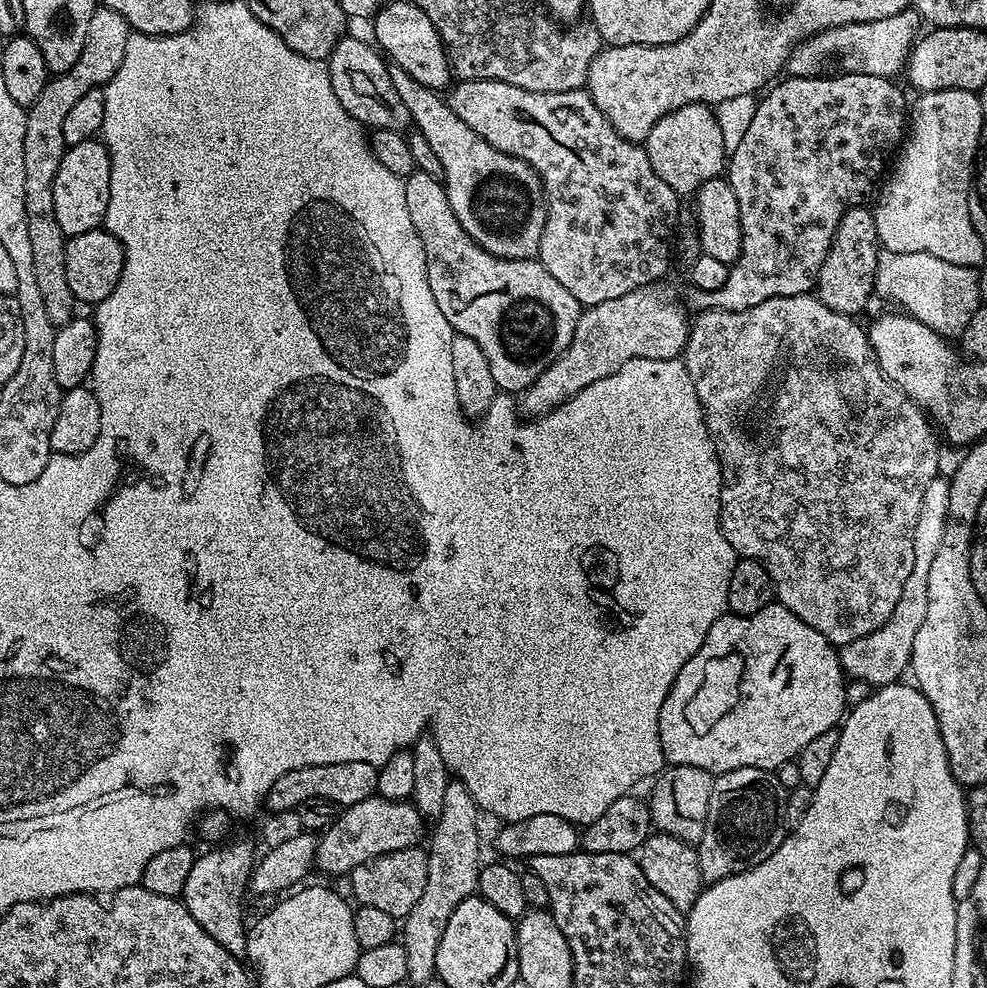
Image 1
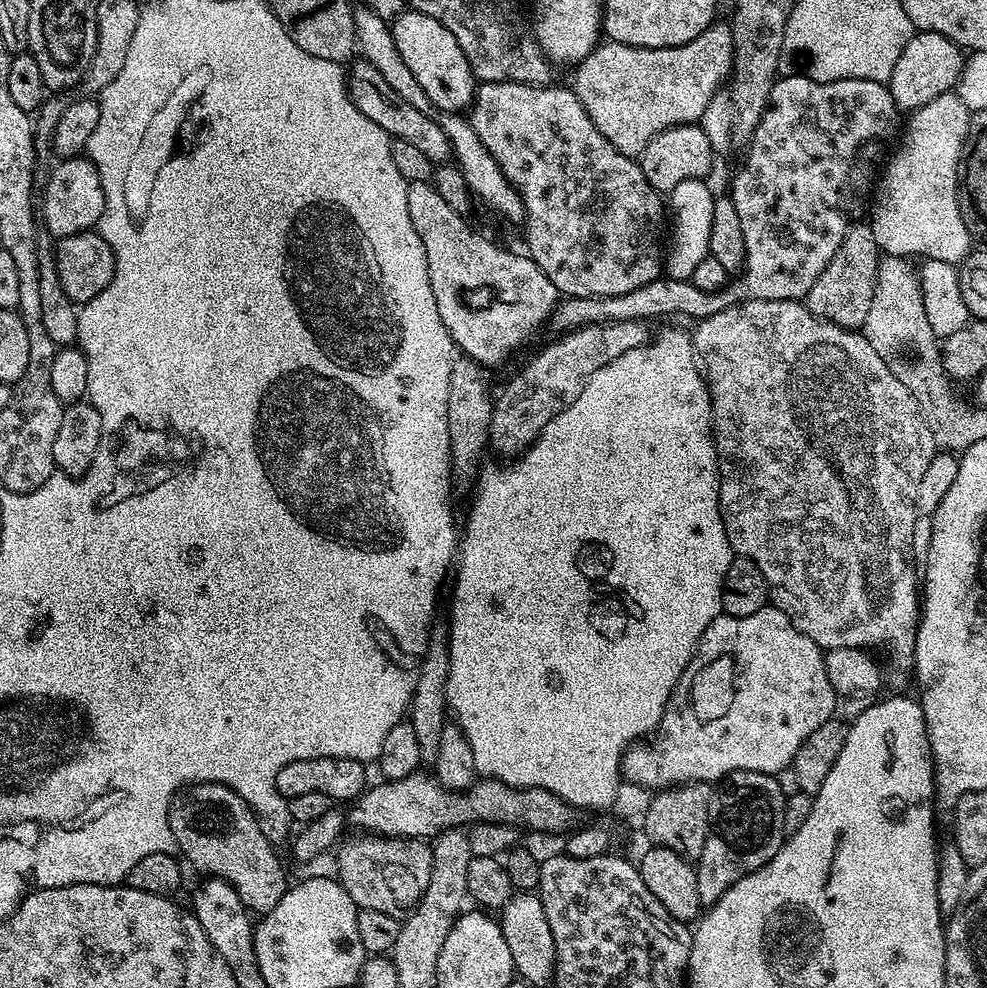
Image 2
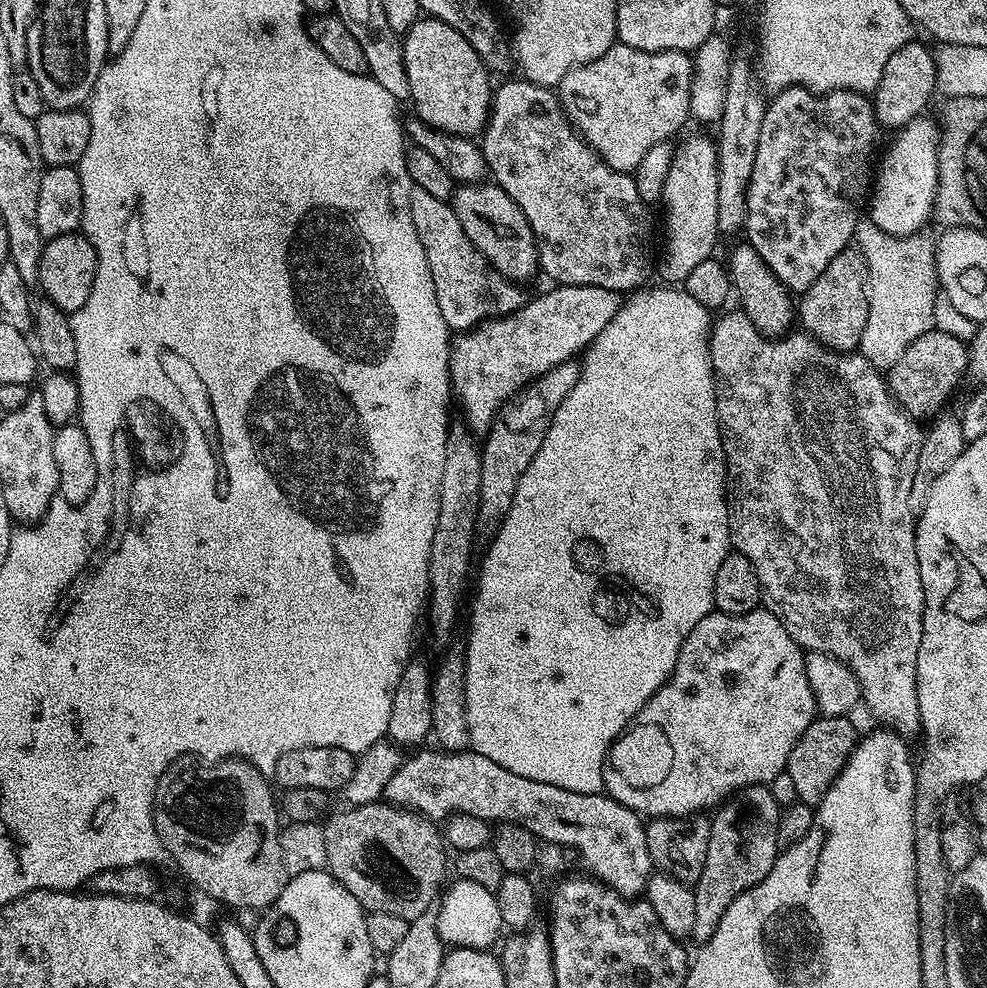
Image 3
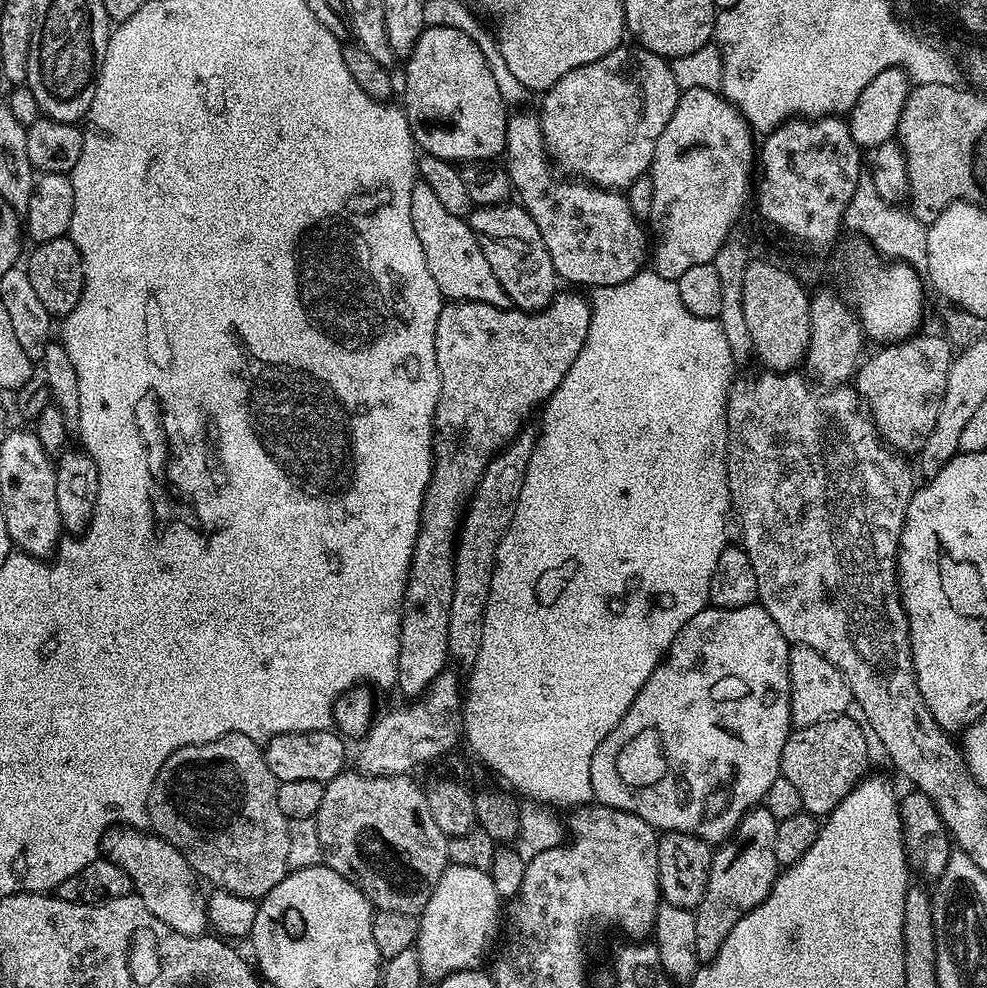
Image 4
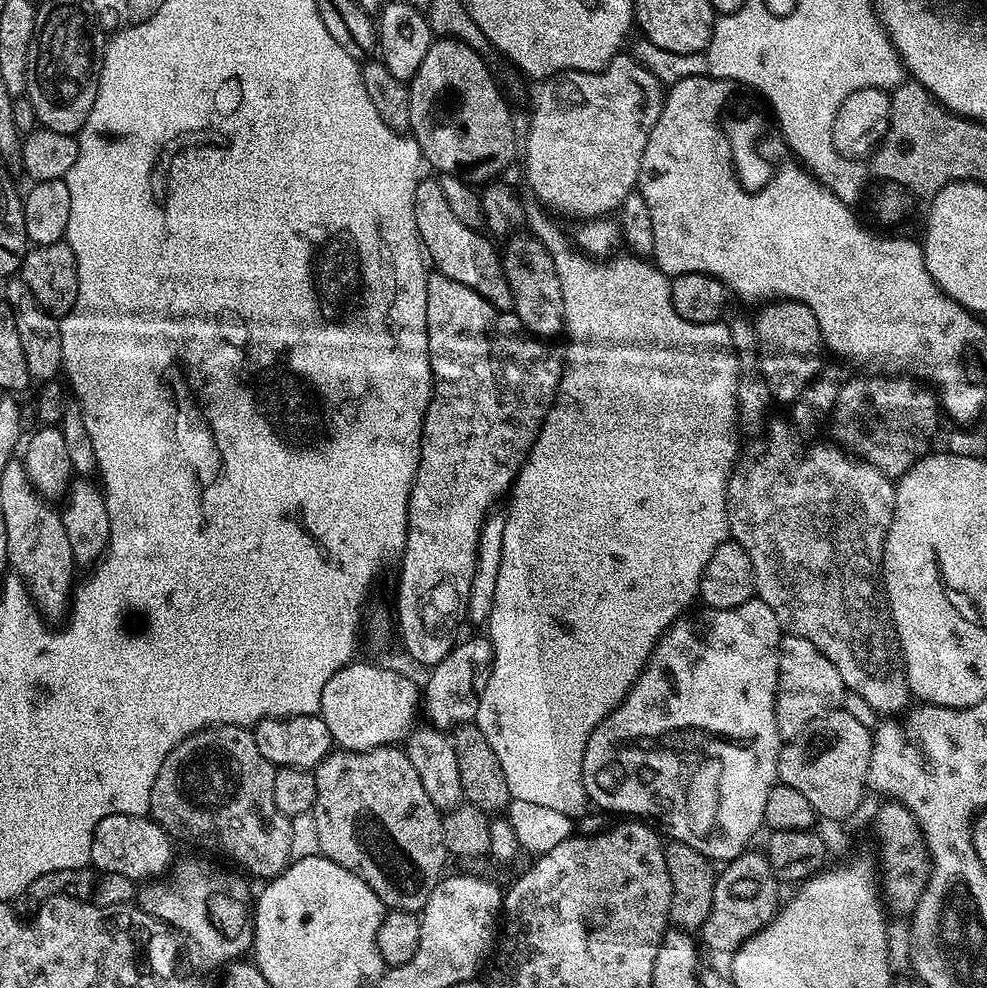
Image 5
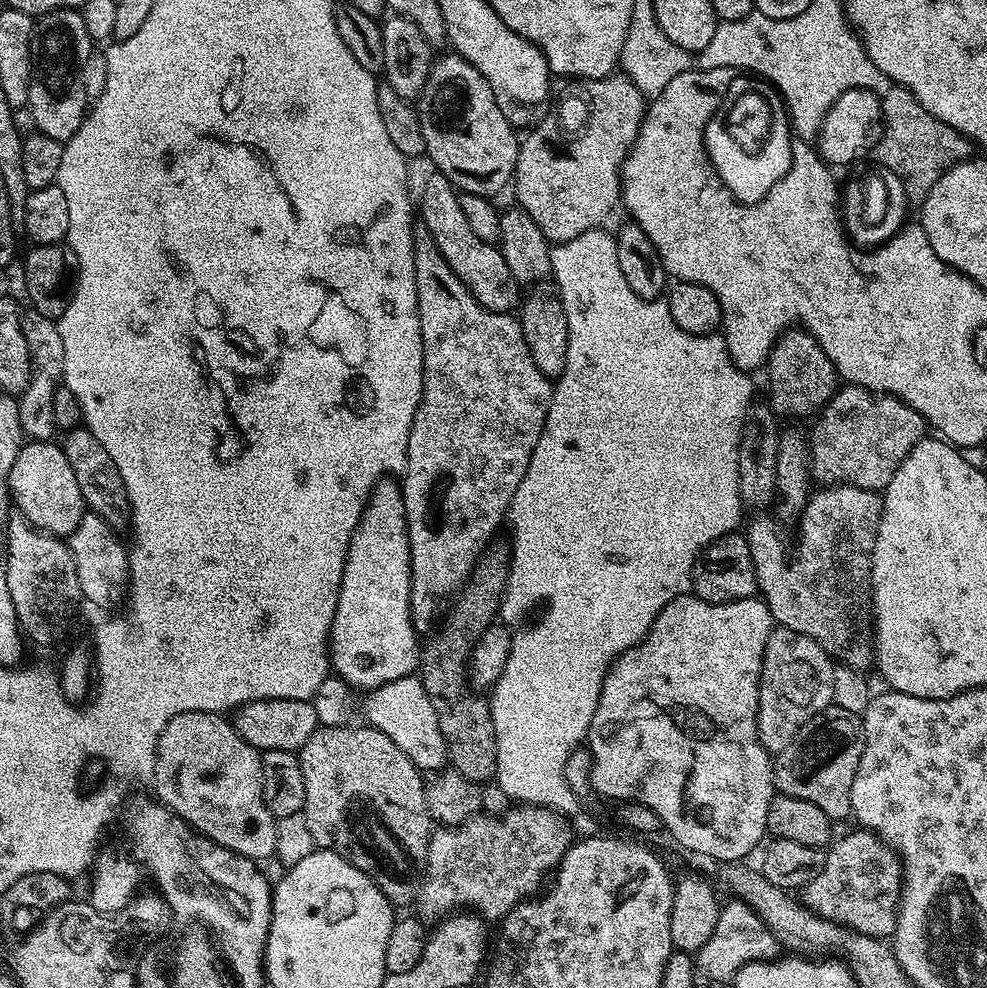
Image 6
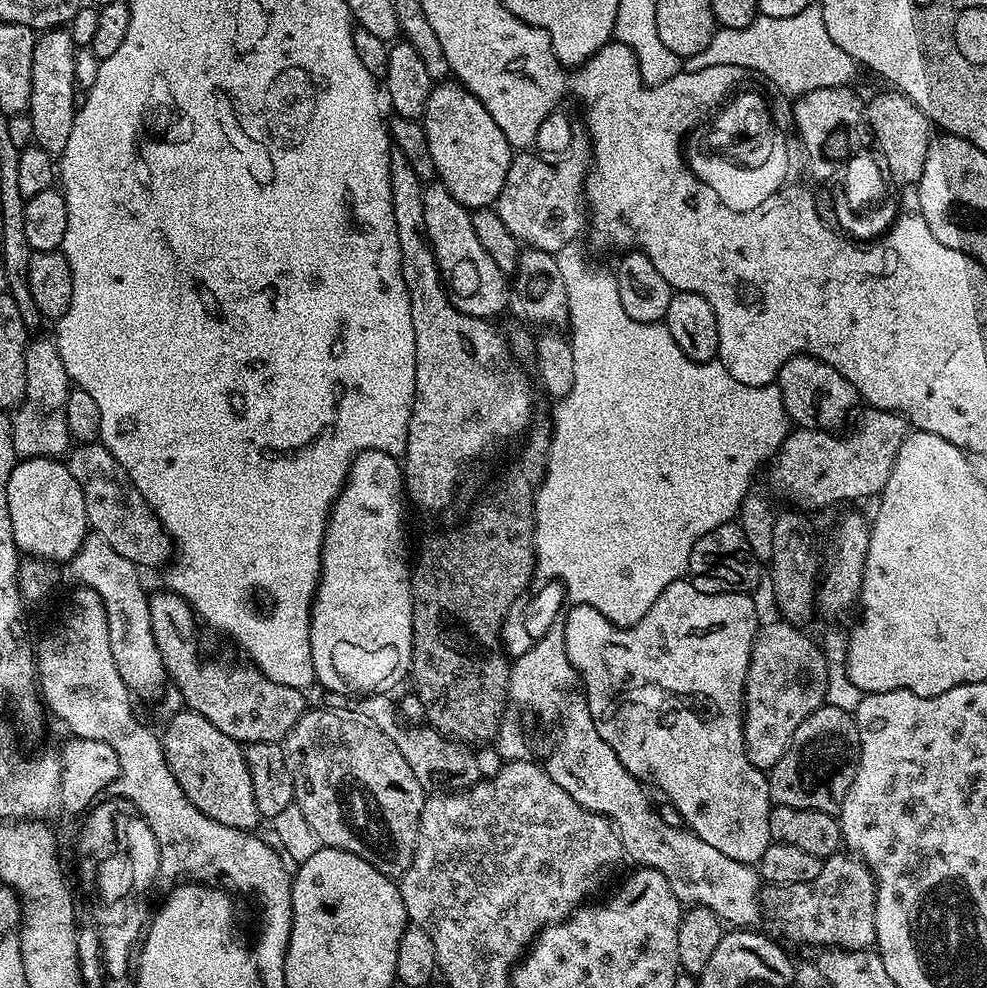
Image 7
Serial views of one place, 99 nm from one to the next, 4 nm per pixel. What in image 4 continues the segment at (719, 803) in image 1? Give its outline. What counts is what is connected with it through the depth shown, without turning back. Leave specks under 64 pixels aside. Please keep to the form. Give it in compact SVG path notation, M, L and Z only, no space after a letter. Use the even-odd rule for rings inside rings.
M757 806L742 817L739 826L733 830L731 836L713 851L710 878L706 882L706 894L702 902L695 908L696 914L696 947L704 950L709 948L709 953L715 954L722 946L726 934L734 930L734 926L744 917L749 908L761 904L768 897L778 875L778 865L774 854L774 834L778 821L770 810Z

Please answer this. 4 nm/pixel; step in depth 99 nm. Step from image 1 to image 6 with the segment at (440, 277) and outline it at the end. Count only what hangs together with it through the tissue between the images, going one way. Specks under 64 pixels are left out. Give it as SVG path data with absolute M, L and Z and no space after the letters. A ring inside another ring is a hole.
M435 170L429 173L420 196L418 192L419 219L430 230L434 242L438 242L438 250L442 250L442 258L446 258L450 270L458 274L460 281L472 292L472 297L482 306L486 306L486 310L511 313L521 303L522 288L516 283L514 274L510 274L506 258L502 258L496 244L482 242L482 238L477 238L474 230L470 230L462 214L457 189L452 187L450 181Z

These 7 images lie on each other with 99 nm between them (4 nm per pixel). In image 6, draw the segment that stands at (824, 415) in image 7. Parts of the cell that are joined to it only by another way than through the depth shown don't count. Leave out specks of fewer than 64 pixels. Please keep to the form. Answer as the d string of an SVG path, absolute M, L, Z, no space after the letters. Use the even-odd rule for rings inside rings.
M789 330L776 339L766 361L767 372L768 392L772 395L770 407L780 418L819 413L838 387L836 367L826 358L826 350L803 330Z

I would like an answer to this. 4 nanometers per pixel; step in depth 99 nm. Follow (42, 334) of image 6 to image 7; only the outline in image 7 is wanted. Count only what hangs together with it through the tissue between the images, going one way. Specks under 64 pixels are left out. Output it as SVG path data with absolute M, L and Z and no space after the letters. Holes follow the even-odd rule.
M36 338L29 339L26 350L26 394L20 407L11 413L12 445L19 459L30 457L60 458L73 443L66 424L66 402L70 381L66 366L62 366L60 352L55 343L43 344Z

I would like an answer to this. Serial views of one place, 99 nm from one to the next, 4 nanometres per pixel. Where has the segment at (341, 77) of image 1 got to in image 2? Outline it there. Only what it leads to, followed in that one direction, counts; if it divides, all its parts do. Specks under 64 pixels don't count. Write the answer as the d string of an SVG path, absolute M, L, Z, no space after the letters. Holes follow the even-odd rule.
M357 59L347 69L346 83L348 96L354 106L358 106L358 110L362 110L362 114L366 114L370 122L378 122L378 126L382 126L382 130L386 130L389 137L410 142L417 150L422 150L422 154L426 154L426 158L430 158L433 165L449 163L450 145L439 119L422 110L414 110L414 106L410 106L406 98L398 98L397 92L386 83L386 78L382 78L382 74L378 74L378 70L374 70L368 60Z

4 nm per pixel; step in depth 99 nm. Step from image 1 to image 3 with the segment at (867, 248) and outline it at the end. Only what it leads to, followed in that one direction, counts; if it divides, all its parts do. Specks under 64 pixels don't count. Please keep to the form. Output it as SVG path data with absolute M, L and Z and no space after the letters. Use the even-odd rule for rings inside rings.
M849 246L840 251L807 291L801 293L797 305L801 327L825 348L836 352L855 351L859 347L869 313L866 300L868 281L869 266L859 249Z

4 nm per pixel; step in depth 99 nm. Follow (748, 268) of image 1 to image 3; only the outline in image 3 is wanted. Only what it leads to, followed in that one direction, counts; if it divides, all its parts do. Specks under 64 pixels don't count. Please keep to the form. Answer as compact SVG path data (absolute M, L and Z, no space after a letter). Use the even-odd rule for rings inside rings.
M783 88L767 101L762 134L758 134L754 174L750 174L746 194L744 232L752 235L752 248L758 250L766 266L789 292L807 291L835 256L853 243L858 213L852 200L858 199L860 192L871 193L874 187L876 139L880 133L882 127L876 120L873 101L862 92L838 90L821 94L809 88ZM562 284L552 286L537 300L529 299L509 316L497 316L459 333L450 344L448 376L452 379L455 403L460 403L464 411L463 423L473 433L487 433L507 400L531 380L579 357L593 344L598 334L606 330L610 318L618 314L621 303L621 293L602 286Z

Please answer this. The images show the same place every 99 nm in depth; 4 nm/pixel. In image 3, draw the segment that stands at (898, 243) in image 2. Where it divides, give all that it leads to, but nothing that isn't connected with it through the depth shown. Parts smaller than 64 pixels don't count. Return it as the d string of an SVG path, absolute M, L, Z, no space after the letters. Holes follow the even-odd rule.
M921 114L895 133L896 141L888 148L878 164L874 187L870 193L870 218L882 230L895 236L911 236L921 231L932 216L932 203L936 200L938 182L938 150L940 129L935 119L927 120ZM881 163L881 164L880 164Z

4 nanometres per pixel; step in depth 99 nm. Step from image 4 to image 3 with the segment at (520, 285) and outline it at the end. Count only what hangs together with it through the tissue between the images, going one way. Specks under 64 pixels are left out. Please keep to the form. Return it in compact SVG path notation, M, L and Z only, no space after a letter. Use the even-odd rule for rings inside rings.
M488 182L459 185L450 203L462 230L492 268L519 284L537 275L539 256L533 231L521 207L505 191Z

